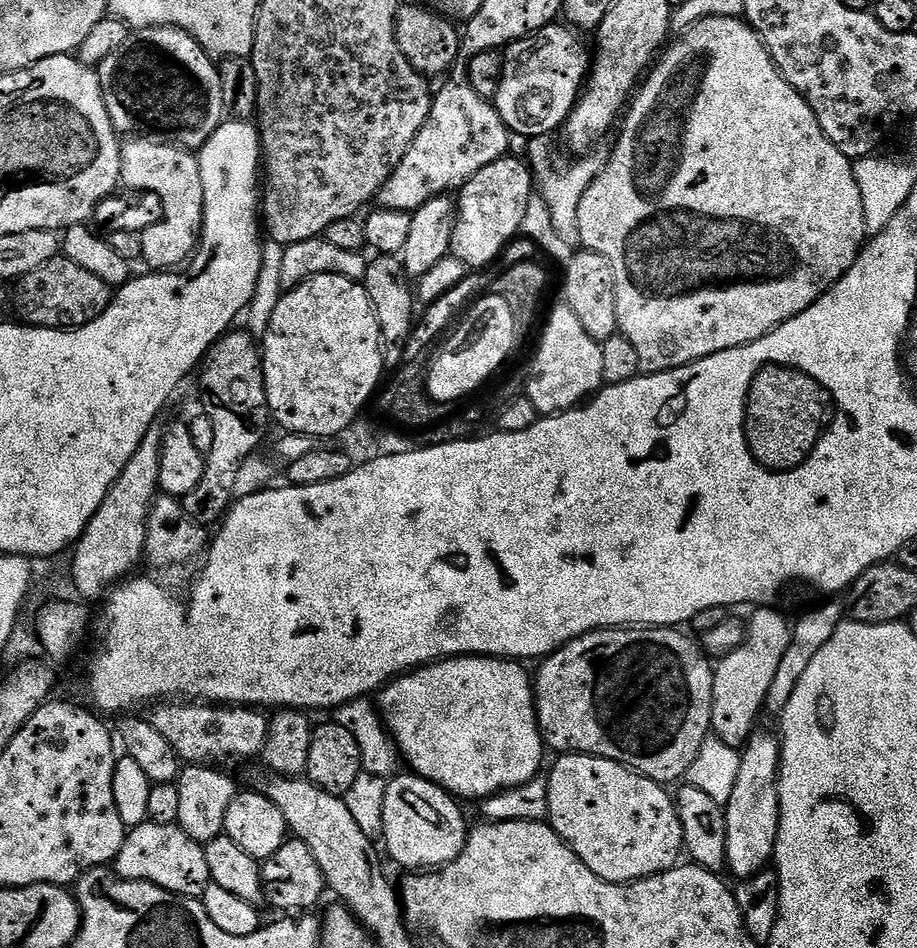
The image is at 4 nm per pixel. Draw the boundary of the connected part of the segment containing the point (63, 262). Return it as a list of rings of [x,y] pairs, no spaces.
[[[62,254],[46,262],[46,266],[30,270],[30,274],[15,281],[14,288],[14,308],[16,304],[19,319],[25,325],[65,330],[94,322],[94,318],[106,311],[114,295],[113,285],[102,282],[102,278],[90,274],[90,270],[82,270],[82,266],[70,262]]]

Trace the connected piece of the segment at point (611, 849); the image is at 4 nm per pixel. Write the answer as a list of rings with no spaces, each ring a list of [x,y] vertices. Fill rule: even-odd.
[[[564,754],[552,768],[552,773],[547,773],[548,782],[548,818],[547,823],[551,824],[557,834],[563,838],[566,844],[578,854],[578,858],[598,878],[602,878],[608,884],[630,884],[637,880],[646,880],[649,876],[656,876],[660,872],[668,872],[671,868],[681,863],[684,852],[684,827],[680,816],[676,813],[675,799],[670,795],[669,789],[663,784],[655,784],[650,778],[646,778],[640,772],[628,768],[625,764],[619,764],[613,760],[607,760],[601,756],[581,756],[579,754]]]

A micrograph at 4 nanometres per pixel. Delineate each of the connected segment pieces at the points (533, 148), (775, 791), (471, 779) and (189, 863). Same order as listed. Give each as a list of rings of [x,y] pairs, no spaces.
[[[533,136],[527,141],[528,156],[526,163],[532,170],[532,182],[535,191],[544,199],[544,204],[548,207],[548,216],[552,219],[552,228],[556,231],[556,236],[568,247],[568,250],[575,249],[580,244],[580,231],[576,223],[578,222],[578,202],[582,202],[582,194],[594,182],[594,178],[602,167],[601,157],[596,154],[588,154],[583,158],[576,158],[573,164],[568,164],[567,155],[559,156],[554,149],[548,145],[549,141],[543,136]]]
[[[757,730],[742,749],[738,782],[734,782],[734,794],[730,794],[730,802],[723,805],[726,818],[726,856],[727,871],[733,872],[737,881],[743,882],[751,876],[757,876],[773,863],[776,855],[776,839],[780,829],[780,745],[779,735],[771,736],[768,732]]]
[[[450,656],[437,660],[435,664],[413,668],[412,671],[405,672],[394,680],[389,680],[378,693],[378,711],[381,720],[384,721],[384,727],[388,729],[389,736],[396,744],[396,751],[402,757],[403,763],[405,760],[412,767],[409,769],[415,775],[421,776],[423,780],[434,782],[439,788],[445,788],[447,792],[452,793],[453,797],[461,801],[483,802],[489,796],[496,795],[497,792],[504,792],[507,788],[517,788],[541,775],[540,763],[544,760],[546,745],[543,736],[540,735],[540,723],[536,721],[534,680],[530,672],[524,668],[527,667],[523,663],[515,660],[502,660],[495,656]]]
[[[145,822],[138,827],[131,829],[125,835],[122,842],[122,850],[118,850],[114,861],[114,871],[117,876],[121,876],[123,880],[149,880],[152,884],[162,886],[166,890],[170,890],[179,896],[190,896],[193,898],[203,897],[206,886],[213,883],[210,867],[206,862],[206,854],[204,853],[205,845],[194,842],[194,838],[190,838],[184,833],[179,824],[154,824]]]

